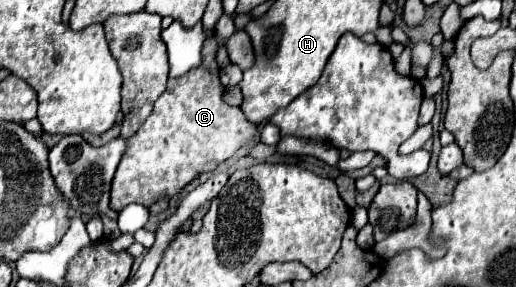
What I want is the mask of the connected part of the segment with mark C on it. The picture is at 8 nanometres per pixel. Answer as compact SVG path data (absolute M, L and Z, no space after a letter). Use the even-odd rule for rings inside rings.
M209 39L203 51L203 65L195 67L193 71L167 81L165 93L155 101L153 113L147 117L147 121L139 127L139 131L127 139L127 151L121 157L121 163L115 171L113 183L111 183L111 209L121 211L123 207L131 203L139 203L145 207L151 207L161 195L177 195L183 187L187 187L193 179L197 179L201 173L215 171L217 165L227 161L235 151L239 151L245 145L253 145L259 137L259 129L255 123L251 123L245 113L239 107L229 107L223 103L223 85L219 81L219 65L215 61L215 39Z

